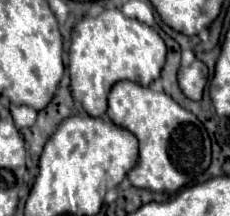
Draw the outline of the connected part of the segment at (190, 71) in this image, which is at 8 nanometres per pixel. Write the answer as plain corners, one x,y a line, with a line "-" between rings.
193,60
191,66
183,66
179,68
177,80
179,80
179,88
183,90
183,94
191,100
201,100
203,96
203,88
207,84
207,76
209,70
201,60

